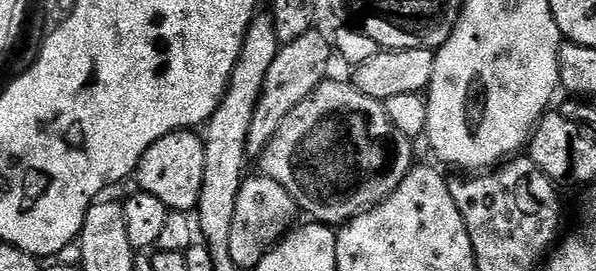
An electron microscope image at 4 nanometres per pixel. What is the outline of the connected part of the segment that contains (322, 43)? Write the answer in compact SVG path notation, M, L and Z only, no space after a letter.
M320 30L303 34L303 38L295 38L295 42L281 44L275 54L275 62L271 62L271 70L267 70L267 78L263 82L263 90L259 102L255 106L255 118L251 118L251 130L247 134L246 153L250 157L260 157L261 151L271 142L271 138L281 129L283 118L303 102L330 75L329 59L334 59L335 52L331 40Z

